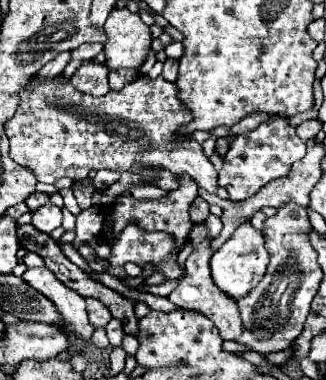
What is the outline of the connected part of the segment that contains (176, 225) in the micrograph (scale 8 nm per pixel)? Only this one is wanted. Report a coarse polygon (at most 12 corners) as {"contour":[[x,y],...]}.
{"contour":[[181,177],[165,197],[119,195],[107,211],[113,235],[127,219],[145,231],[173,233],[179,247],[193,221],[197,185]]}

